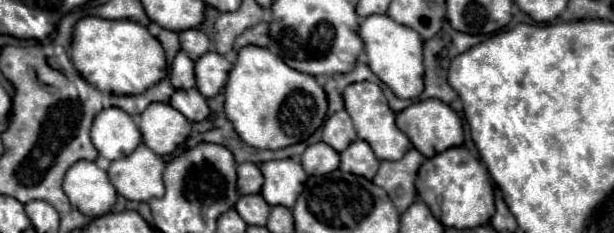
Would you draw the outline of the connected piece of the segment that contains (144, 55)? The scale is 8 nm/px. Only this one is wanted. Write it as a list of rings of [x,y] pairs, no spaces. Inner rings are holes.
[[[85,17],[75,25],[71,43],[71,61],[85,81],[101,91],[115,95],[137,95],[159,83],[167,75],[165,51],[161,43],[131,19],[97,19]]]

